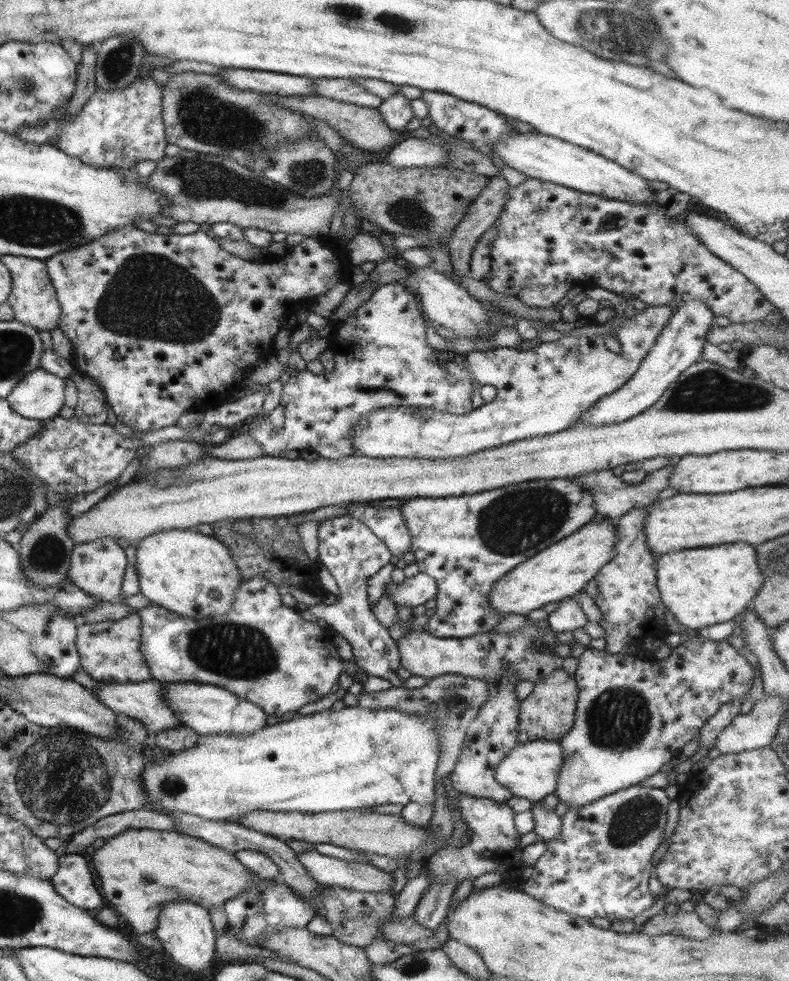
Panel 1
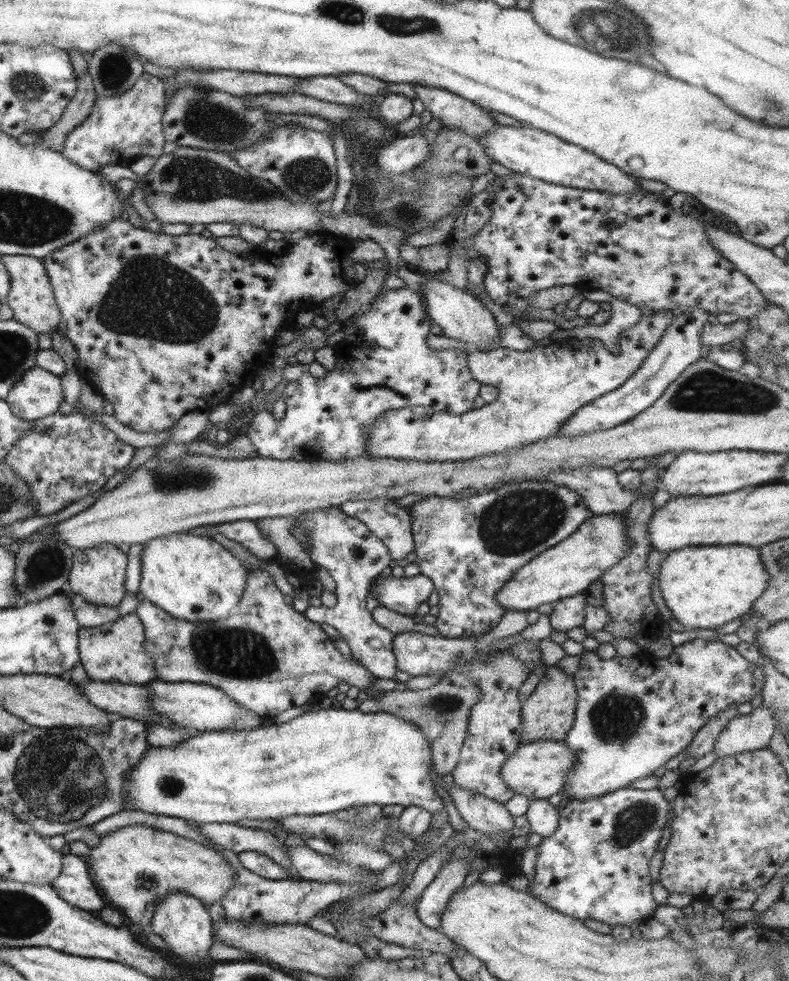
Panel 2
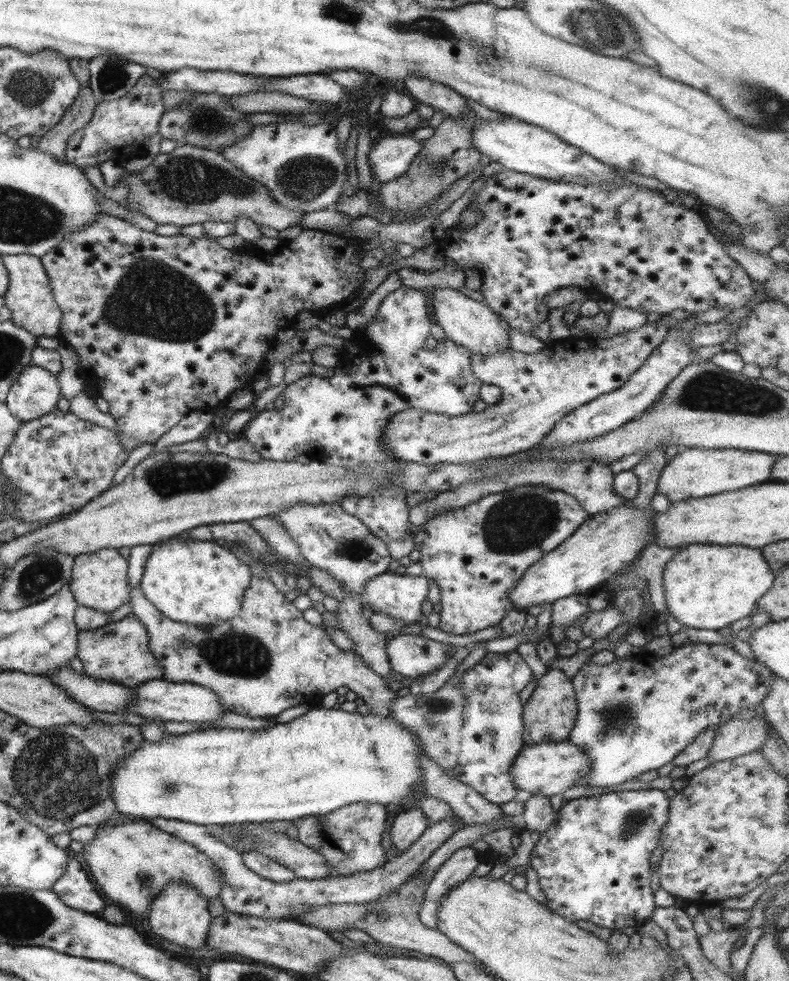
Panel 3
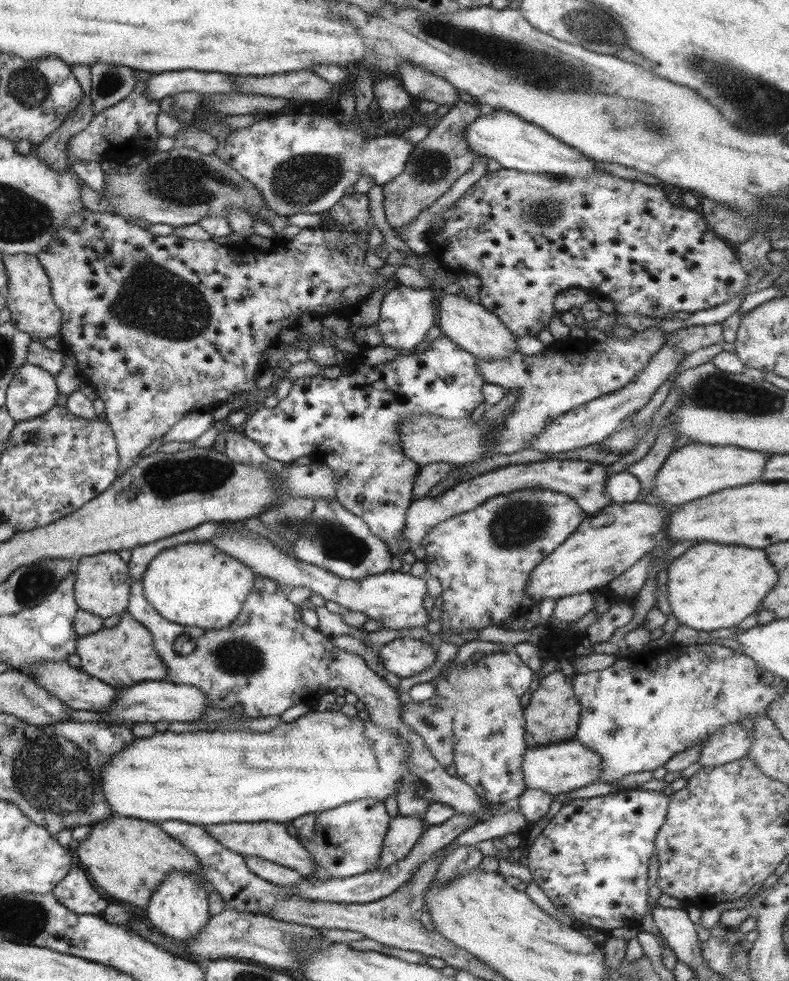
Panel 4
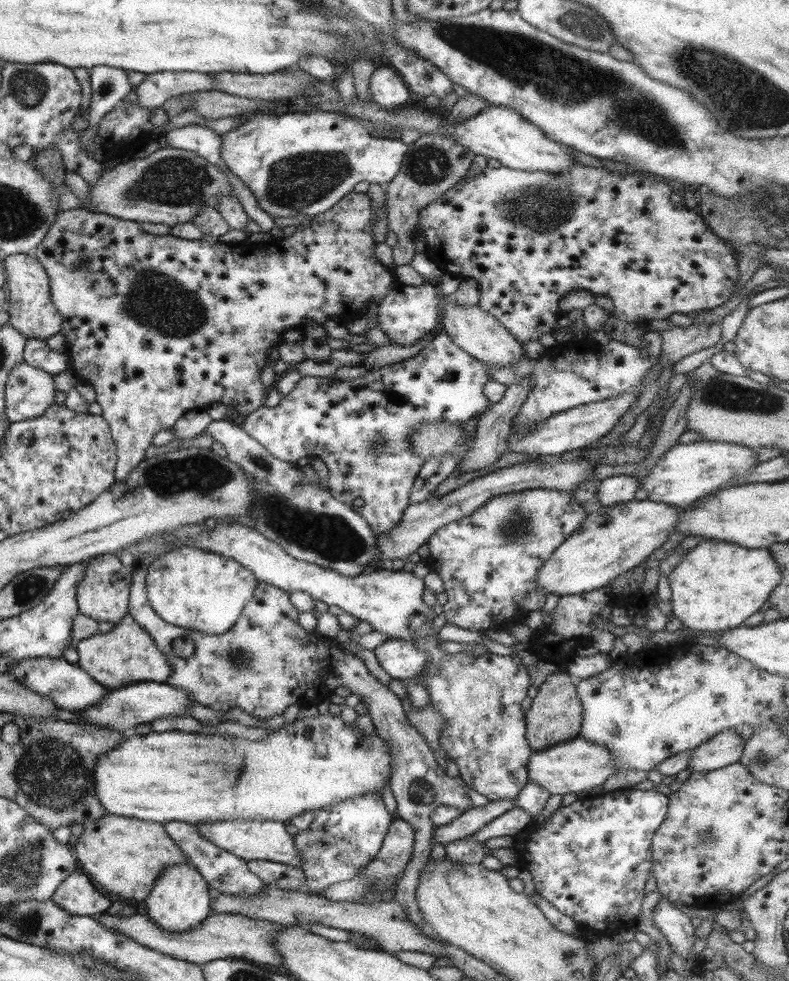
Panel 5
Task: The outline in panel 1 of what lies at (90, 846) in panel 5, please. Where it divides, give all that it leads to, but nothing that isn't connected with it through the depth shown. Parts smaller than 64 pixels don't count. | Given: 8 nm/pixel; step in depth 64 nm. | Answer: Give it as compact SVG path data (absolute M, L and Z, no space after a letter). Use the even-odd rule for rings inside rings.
M127 829L115 836L104 839L104 844L93 851L91 864L93 872L101 884L103 900L109 904L117 916L123 916L135 934L149 937L154 932L156 918L160 908L171 899L193 901L207 911L211 907L220 907L225 900L237 896L241 891L257 883L273 883L262 880L249 872L235 857L227 852L207 844L192 836L181 835L177 831L155 831L153 829Z

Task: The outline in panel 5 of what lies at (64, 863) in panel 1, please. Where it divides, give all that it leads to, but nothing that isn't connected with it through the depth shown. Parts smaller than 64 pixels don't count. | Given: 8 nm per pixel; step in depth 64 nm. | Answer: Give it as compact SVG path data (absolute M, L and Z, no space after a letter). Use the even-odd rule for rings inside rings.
M78 868L59 884L50 899L61 910L77 916L98 916L110 905L109 899L97 892L90 878Z

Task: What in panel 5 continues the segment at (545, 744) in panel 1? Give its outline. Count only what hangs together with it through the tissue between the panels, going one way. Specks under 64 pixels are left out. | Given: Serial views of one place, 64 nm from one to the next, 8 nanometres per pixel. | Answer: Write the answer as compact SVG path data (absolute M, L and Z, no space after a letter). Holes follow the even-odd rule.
M575 737L571 741L558 743L549 749L533 750L527 763L529 781L536 782L549 794L567 794L583 792L597 788L616 772L616 762L609 749L591 744L583 738Z

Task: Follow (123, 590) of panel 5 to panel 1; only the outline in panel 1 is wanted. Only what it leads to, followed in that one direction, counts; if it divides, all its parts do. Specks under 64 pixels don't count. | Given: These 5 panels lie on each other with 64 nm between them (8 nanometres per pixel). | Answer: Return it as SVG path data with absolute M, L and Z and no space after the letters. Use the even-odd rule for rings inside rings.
M101 537L91 543L77 544L70 554L68 579L85 595L103 603L120 603L121 587L126 569L125 551L116 544L116 540Z

